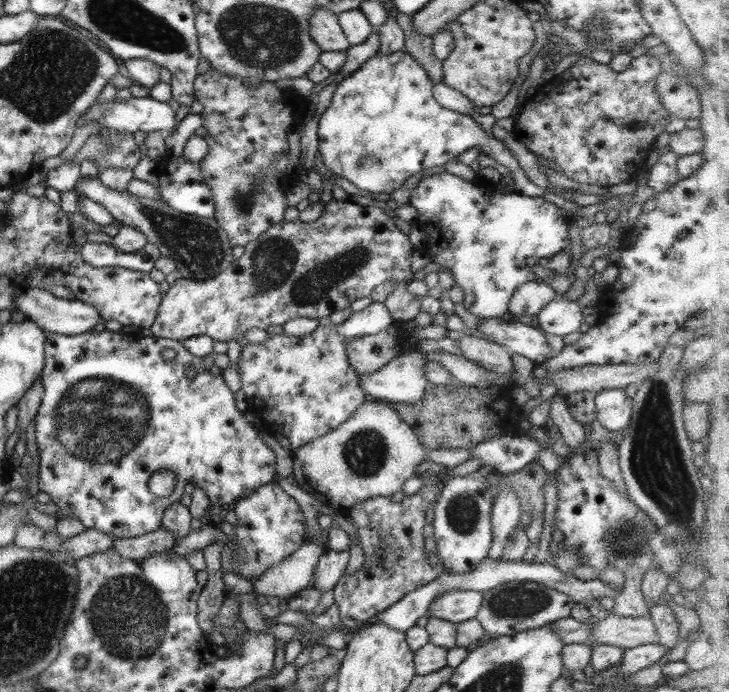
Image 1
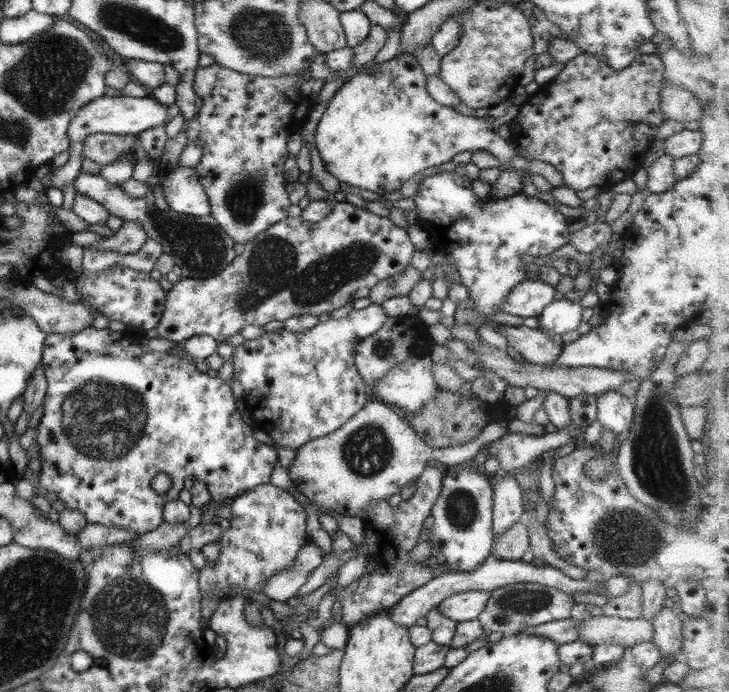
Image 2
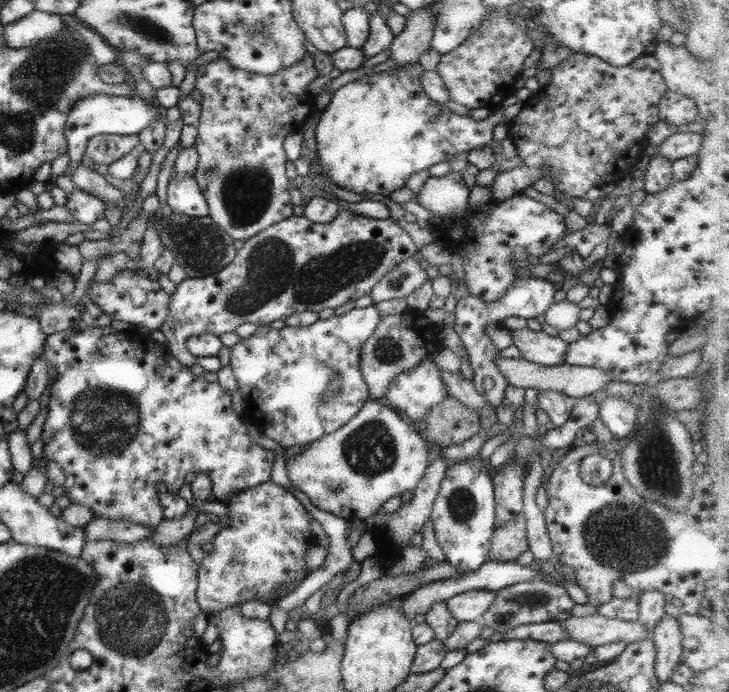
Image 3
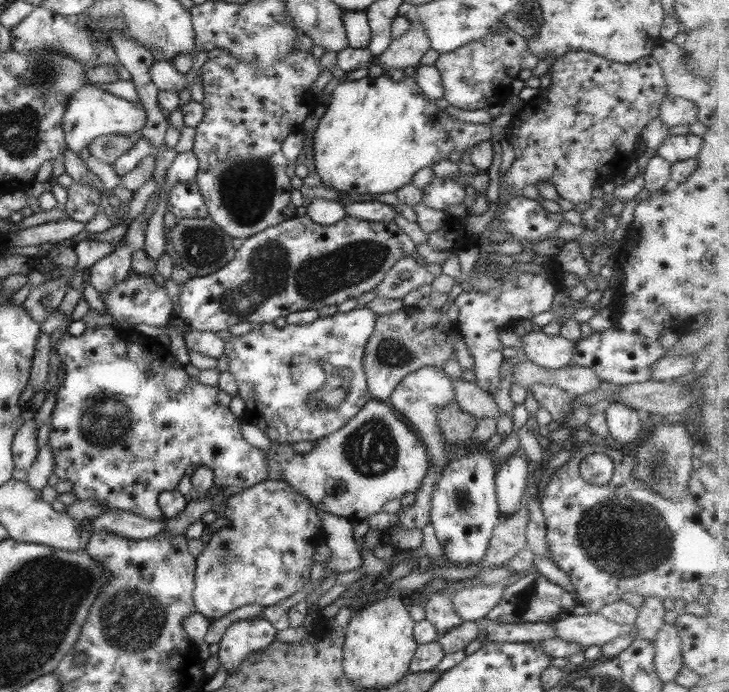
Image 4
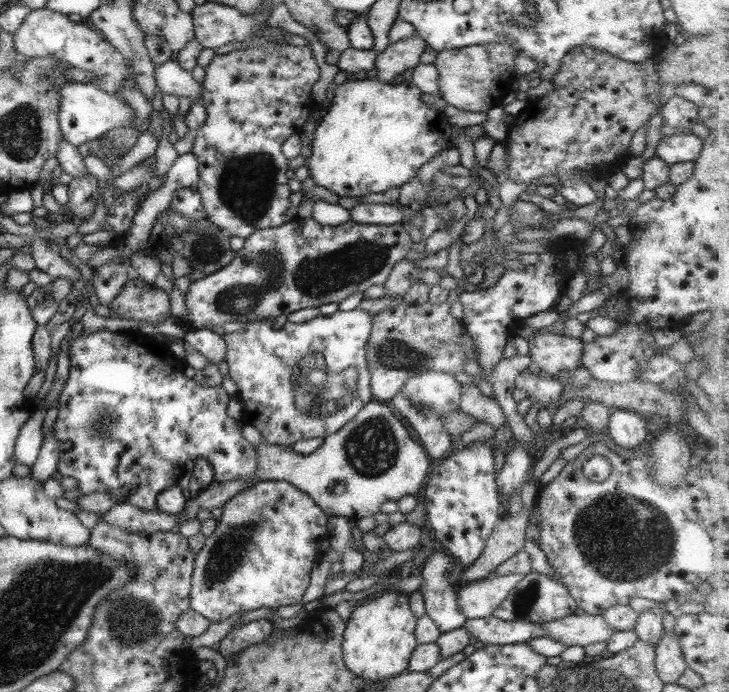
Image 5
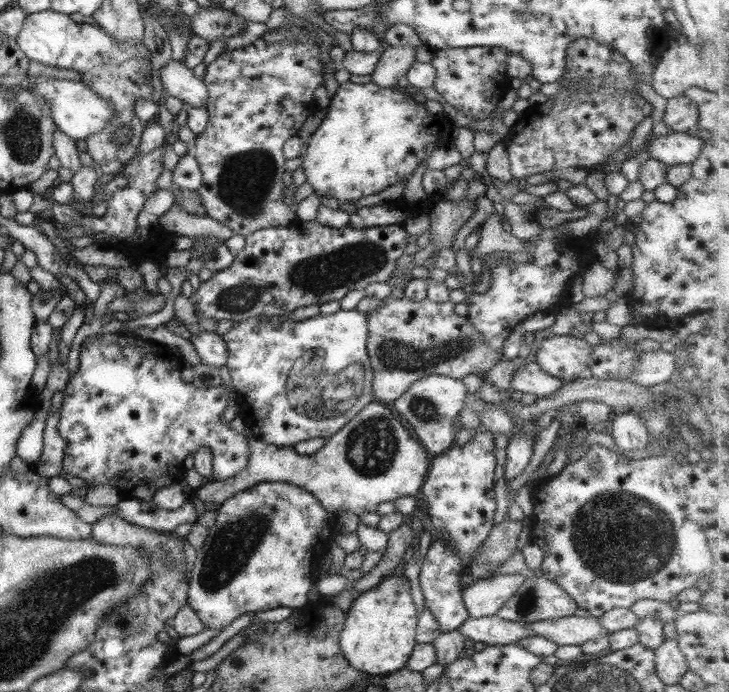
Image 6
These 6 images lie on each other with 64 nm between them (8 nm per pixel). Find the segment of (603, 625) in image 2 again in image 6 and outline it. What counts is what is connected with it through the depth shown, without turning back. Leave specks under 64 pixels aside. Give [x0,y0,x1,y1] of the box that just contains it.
[525,616,607,646]

